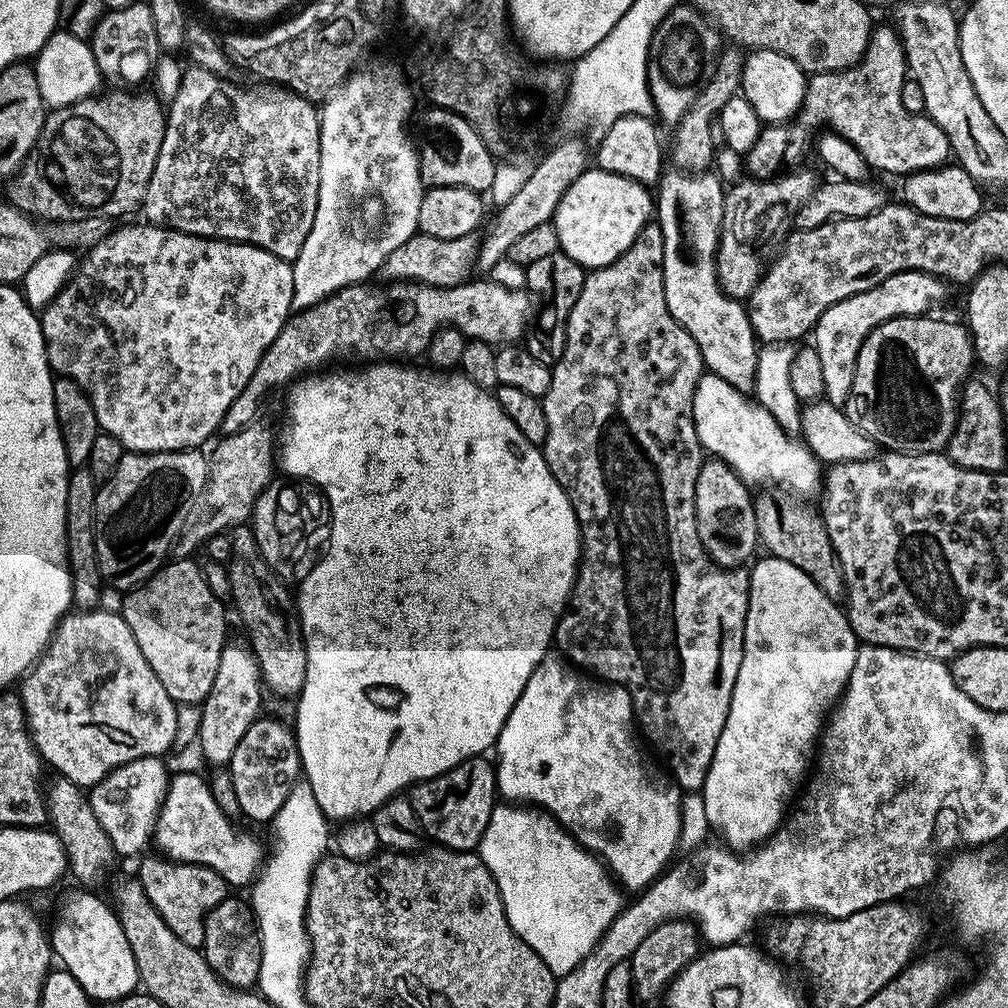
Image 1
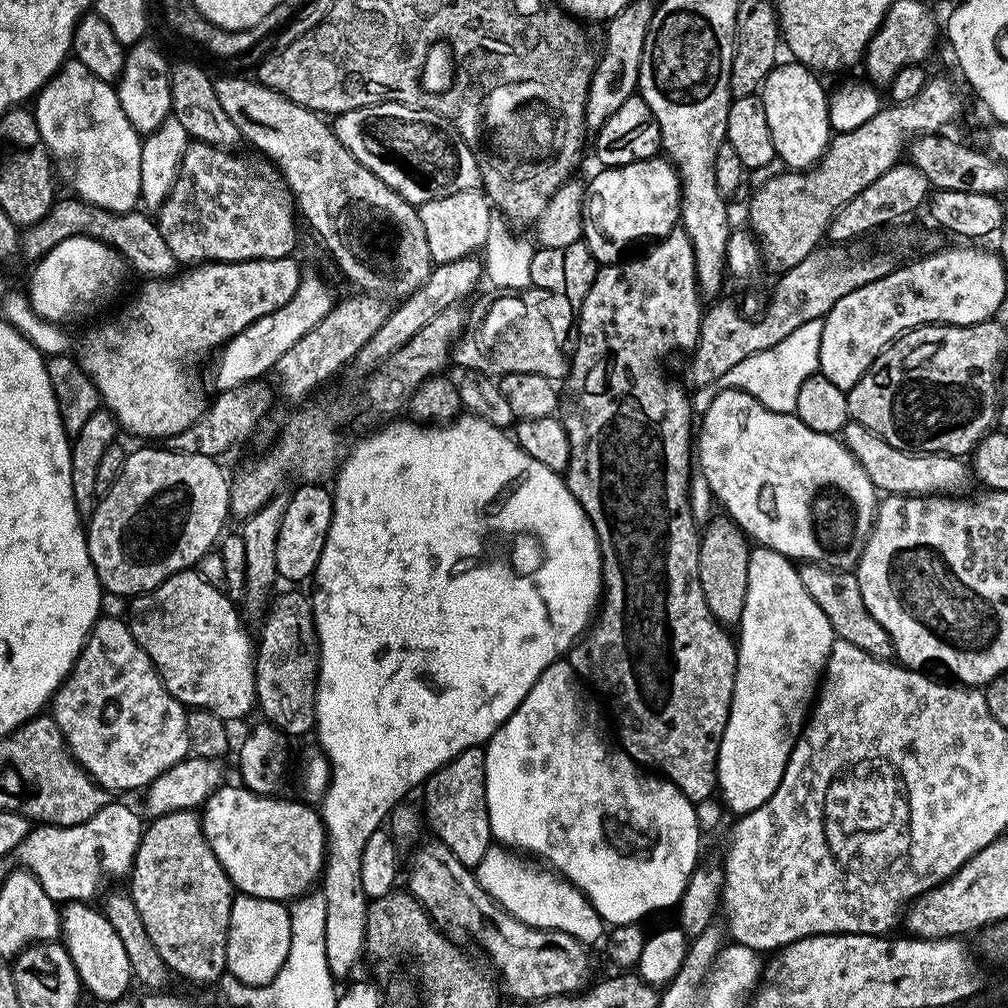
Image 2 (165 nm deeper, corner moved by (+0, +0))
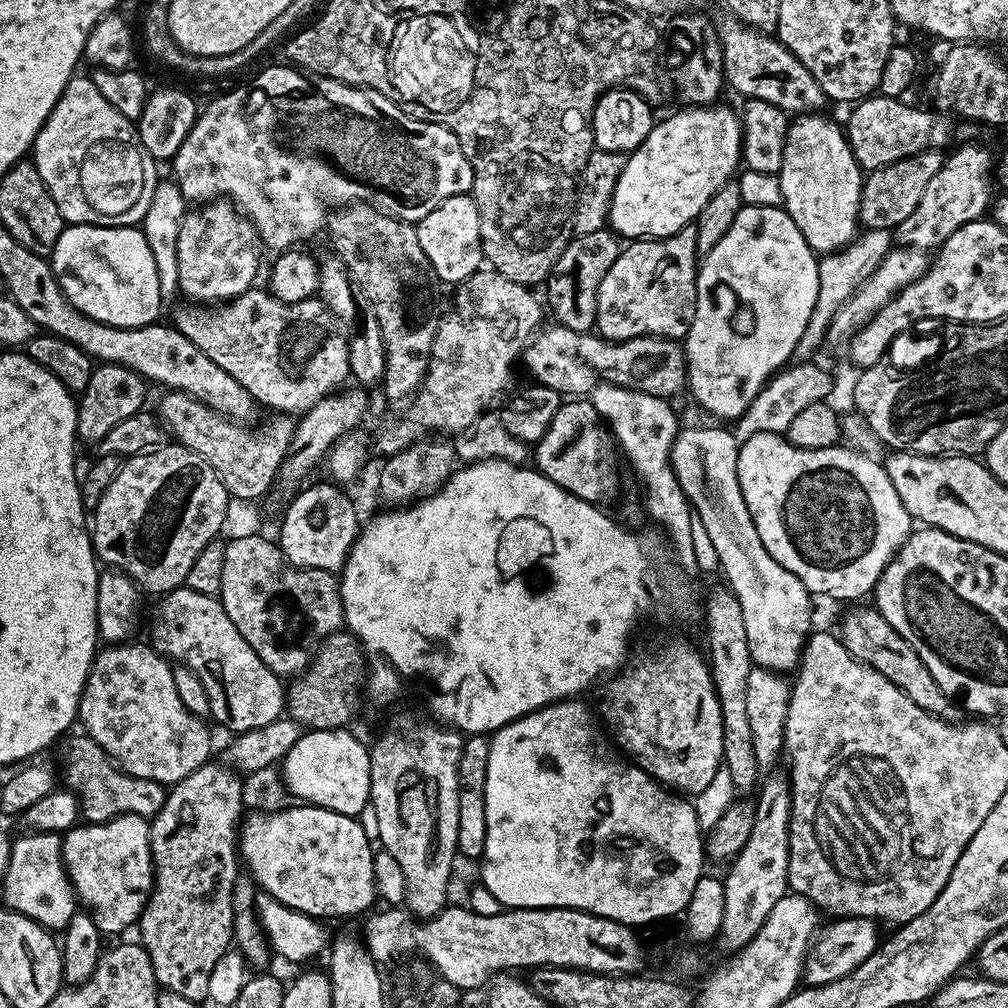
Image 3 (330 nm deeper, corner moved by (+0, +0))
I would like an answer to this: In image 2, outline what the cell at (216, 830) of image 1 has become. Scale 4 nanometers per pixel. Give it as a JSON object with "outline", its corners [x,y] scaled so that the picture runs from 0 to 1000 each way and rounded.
{"outline":[[[219,777],[200,799],[200,816],[208,843],[212,843],[216,855],[220,855],[224,867],[230,872],[231,882],[252,891],[279,895],[289,895],[303,888],[313,878],[310,876],[318,872],[321,864],[323,826],[316,805],[297,793],[258,790],[247,782],[231,778]]]}

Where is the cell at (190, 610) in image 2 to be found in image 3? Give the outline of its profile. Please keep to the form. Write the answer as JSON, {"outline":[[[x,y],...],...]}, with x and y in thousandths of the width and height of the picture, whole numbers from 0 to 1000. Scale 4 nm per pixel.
{"outline":[[[180,581],[172,587],[162,588],[160,595],[163,596],[156,601],[151,611],[150,642],[168,656],[181,658],[192,665],[192,669],[200,673],[200,681],[204,681],[204,688],[208,688],[211,715],[215,714],[220,721],[227,722],[230,728],[237,728],[279,713],[284,702],[284,683],[279,672],[273,671],[260,657],[260,653],[252,649],[248,637],[236,629],[236,621],[228,617],[228,609],[224,609],[215,592],[196,589],[196,585]]]}

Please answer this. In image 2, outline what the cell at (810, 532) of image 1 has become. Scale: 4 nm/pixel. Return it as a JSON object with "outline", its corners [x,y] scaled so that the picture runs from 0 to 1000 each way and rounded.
{"outline":[[[801,558],[795,559],[792,566],[796,573],[796,581],[800,581],[804,593],[808,593],[808,597],[812,597],[815,609],[819,609],[819,613],[823,613],[823,621],[832,634],[843,637],[843,641],[851,641],[851,645],[859,645],[859,649],[872,655],[886,654],[883,629],[879,629],[879,625],[875,625],[871,613],[867,613],[867,609],[863,609],[863,605],[859,605],[859,597],[855,597],[855,581],[851,581],[848,566],[818,563],[816,560]]]}

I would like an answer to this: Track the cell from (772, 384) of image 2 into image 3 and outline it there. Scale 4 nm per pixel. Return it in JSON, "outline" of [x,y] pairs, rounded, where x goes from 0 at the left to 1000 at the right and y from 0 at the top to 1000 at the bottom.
{"outline":[[[884,227],[854,229],[849,237],[840,245],[831,250],[820,251],[812,259],[812,299],[805,309],[801,325],[796,329],[789,352],[795,356],[803,356],[815,341],[818,340],[821,331],[821,323],[830,311],[846,292],[857,282],[859,276],[871,266],[877,258],[879,251],[887,244],[887,232]]]}

